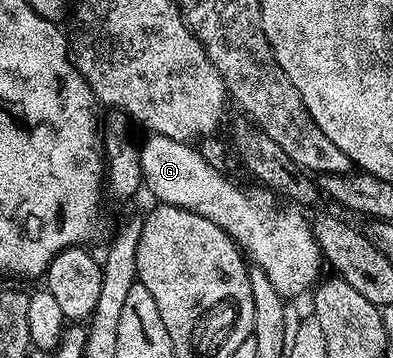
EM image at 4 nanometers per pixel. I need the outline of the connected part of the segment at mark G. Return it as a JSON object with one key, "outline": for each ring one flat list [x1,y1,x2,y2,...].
{"outline":[[149,134,146,139,146,142,142,141,139,146,141,181,144,189,146,191,149,189,157,197,158,203,190,210,211,220,211,224,226,230,247,255,248,261,261,268,271,280,271,284,275,284,275,288,281,294,292,296,292,294,299,293,300,290,307,289,306,291,308,291,322,277,323,259,313,235,313,227,310,219,308,217,305,219,300,214,302,211,296,205,286,204,274,191,268,188,248,190,245,186,236,186,237,182,232,177,220,174,211,168,211,165,203,160,199,150,188,142,176,142,162,134]]}

